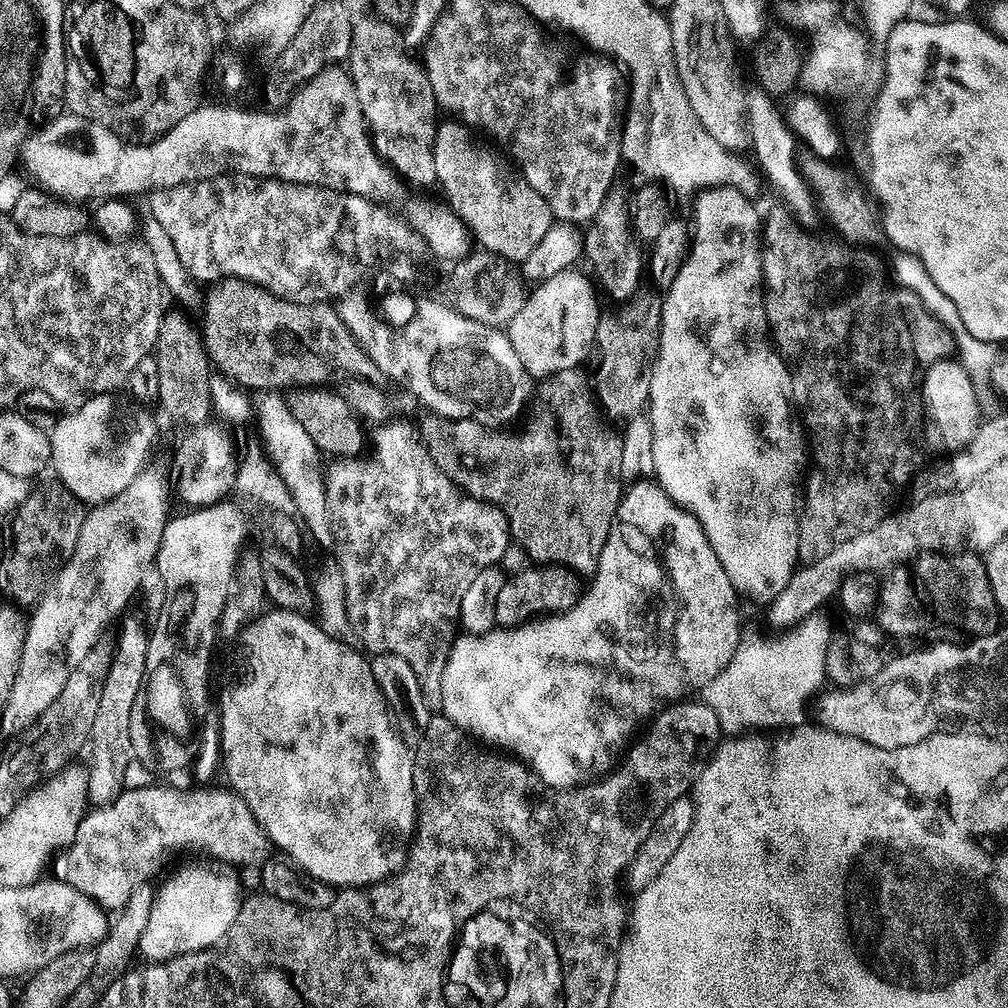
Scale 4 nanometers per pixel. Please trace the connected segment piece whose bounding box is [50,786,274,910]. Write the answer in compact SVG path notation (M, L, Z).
M168 786L127 787L110 806L85 813L72 843L53 857L50 866L53 877L67 884L73 891L82 893L99 907L119 910L129 900L130 893L137 885L152 878L150 876L155 872L156 865L170 852L202 850L225 865L241 864L244 868L259 869L273 855L272 841L242 797L223 787L212 787L216 786L200 786L198 790L178 790Z

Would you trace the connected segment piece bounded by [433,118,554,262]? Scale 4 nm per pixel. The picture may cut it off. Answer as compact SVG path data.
M448 118L441 121L435 134L433 156L437 183L444 186L447 203L453 212L460 215L460 220L467 226L469 233L477 245L485 252L492 252L504 260L523 262L542 241L546 232L554 223L552 210L546 198L526 182L517 169L509 166L494 152L484 146L478 146L472 138L473 133L461 121Z

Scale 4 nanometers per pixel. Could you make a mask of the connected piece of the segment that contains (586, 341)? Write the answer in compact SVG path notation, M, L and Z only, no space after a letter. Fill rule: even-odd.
M567 270L540 282L534 292L523 297L518 314L506 325L510 342L514 350L518 350L518 358L522 358L522 366L526 366L533 378L547 378L564 370L580 368L588 351L593 351L602 309L596 301L598 292L593 281L576 271Z

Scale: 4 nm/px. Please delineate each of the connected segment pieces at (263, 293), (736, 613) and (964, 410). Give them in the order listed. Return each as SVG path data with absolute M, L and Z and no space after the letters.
M222 280L211 285L212 288L206 292L206 299L203 301L204 308L204 328L202 324L202 334L204 344L209 359L218 367L219 371L225 377L231 378L241 389L244 390L263 390L266 392L275 392L277 390L291 390L293 388L318 388L328 386L336 375L348 376L344 378L355 378L357 380L368 380L375 386L385 383L386 377L383 372L378 370L378 366L370 359L361 348L359 342L352 336L352 332L342 322L339 311L331 303L321 302L318 304L299 304L293 300L287 300L281 296L276 296L273 292L268 292L264 288L259 288L257 284L250 284L245 280Z
M648 482L633 483L629 487L632 489L629 492L627 489L621 495L616 520L612 523L608 541L600 555L600 565L596 567L591 577L592 585L586 588L573 608L568 608L565 612L548 614L543 618L533 618L518 628L497 627L481 636L461 635L461 640L458 638L451 643L448 658L444 662L440 703L443 715L481 745L503 750L527 764L536 773L537 778L551 788L579 788L607 776L621 759L626 745L633 739L632 731L640 723L643 725L649 718L655 717L665 706L691 697L688 696L691 692L699 693L703 690L712 678L717 678L718 674L722 673L723 668L734 657L734 652L742 639L741 597L730 582L730 578L726 578L726 570L722 570L722 562L718 562L718 554L714 554L714 546L710 546L698 518L694 518L685 508L674 503L659 483L644 483Z
M956 358L935 360L924 372L924 383L920 385L924 396L924 430L922 440L936 452L951 454L971 442L980 428L980 404L982 398L974 390L974 382L964 365Z

